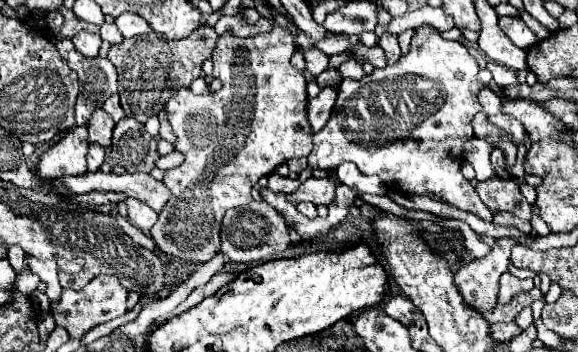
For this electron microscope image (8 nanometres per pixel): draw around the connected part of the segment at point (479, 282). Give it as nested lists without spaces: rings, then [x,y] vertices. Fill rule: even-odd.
[[[503,237],[491,255],[473,259],[455,273],[455,285],[469,309],[483,313],[497,305],[499,277],[507,271],[513,245],[517,245],[517,241]]]

